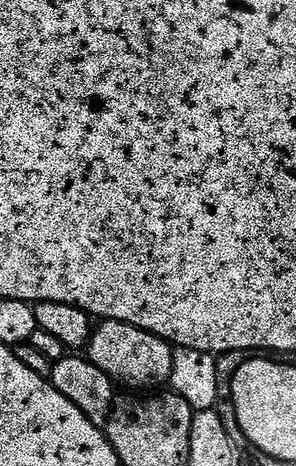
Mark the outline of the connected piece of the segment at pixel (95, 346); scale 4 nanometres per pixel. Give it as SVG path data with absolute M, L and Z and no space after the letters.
M101 319L92 329L86 356L94 366L98 366L98 370L105 372L117 385L125 389L156 390L159 389L156 388L159 384L167 385L171 381L173 351L173 345L153 332L124 324L121 320Z

